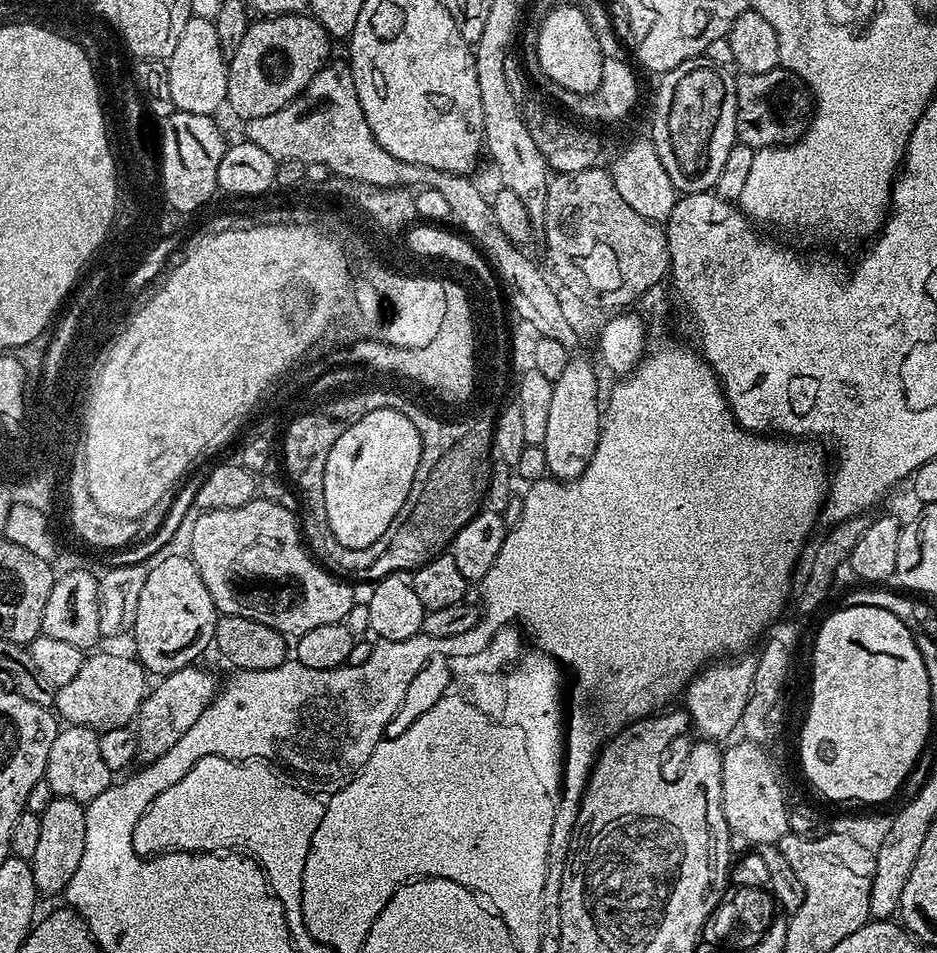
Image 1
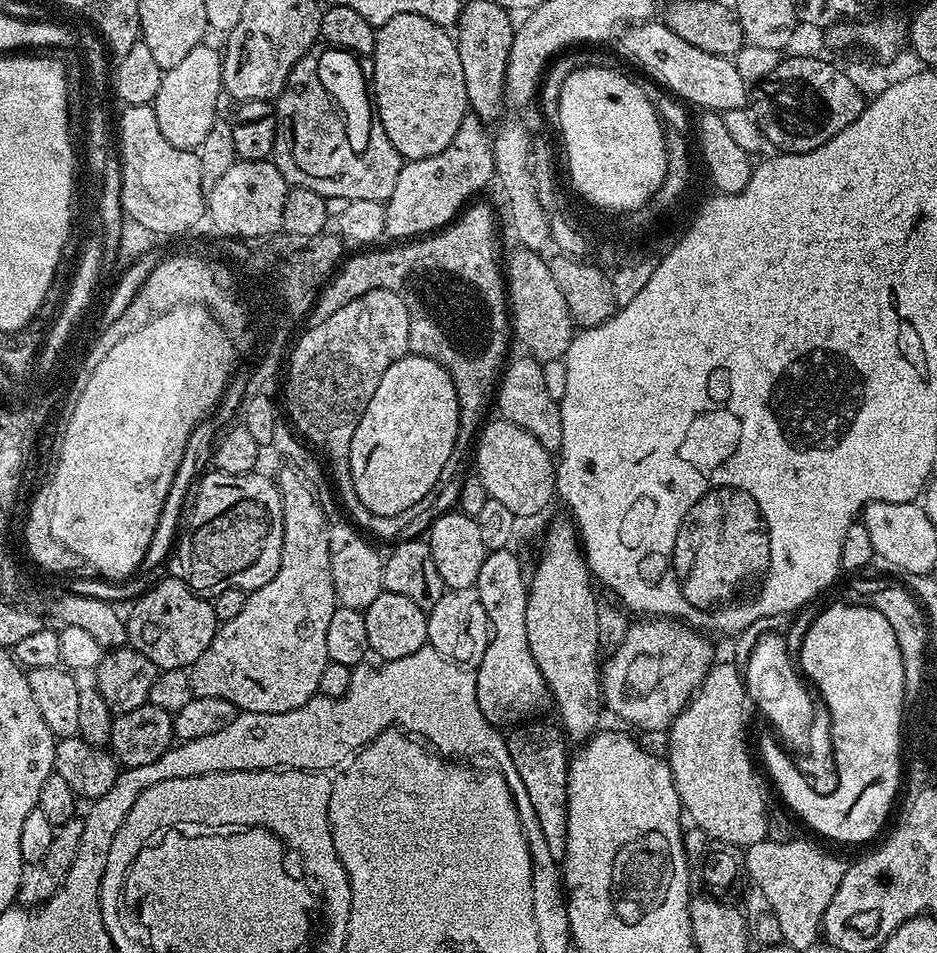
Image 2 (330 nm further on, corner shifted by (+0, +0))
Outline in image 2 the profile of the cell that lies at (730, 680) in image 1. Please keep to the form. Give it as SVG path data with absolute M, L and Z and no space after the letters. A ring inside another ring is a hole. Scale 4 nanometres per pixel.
M667 617L638 620L629 625L624 642L601 667L601 697L605 709L642 730L667 731L714 663L709 640L695 629Z

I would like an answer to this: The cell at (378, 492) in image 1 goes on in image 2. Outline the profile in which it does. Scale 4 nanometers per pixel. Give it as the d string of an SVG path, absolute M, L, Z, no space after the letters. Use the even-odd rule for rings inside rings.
M409 354L403 356L400 360L395 360L390 366L390 370L386 370L386 374L382 374L382 382L378 382L378 390L374 390L374 398L370 398L370 402L358 422L358 430L354 430L354 442L350 442L352 481L354 482L354 490L358 494L362 506L366 506L366 510L370 510L376 516L400 516L406 510L423 504L426 494L430 494L430 490L433 489L434 482L438 482L445 475L446 462L450 462L459 433L460 403L458 402L456 386L447 369L438 361L432 360L428 356Z

